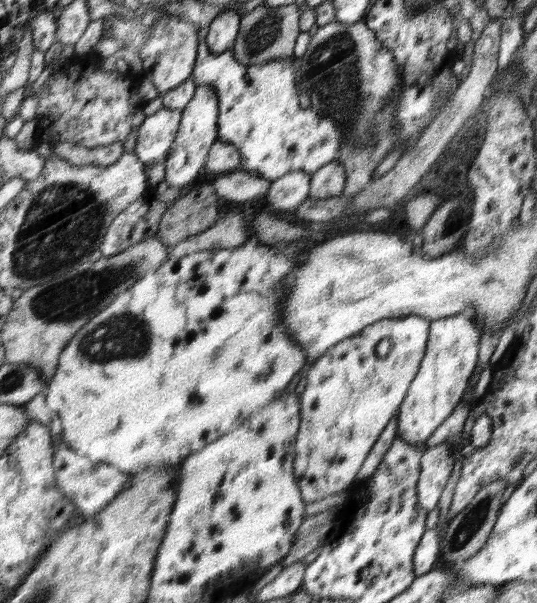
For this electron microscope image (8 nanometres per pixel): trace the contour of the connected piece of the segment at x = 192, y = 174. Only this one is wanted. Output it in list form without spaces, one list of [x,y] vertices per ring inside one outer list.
[[[205,84],[197,87],[192,100],[182,109],[184,118],[180,130],[177,132],[176,142],[173,143],[173,148],[170,151],[170,158],[165,164],[165,180],[169,186],[190,184],[204,168],[206,156],[209,156],[208,150],[219,138],[219,104],[217,89],[213,88],[212,84]]]

